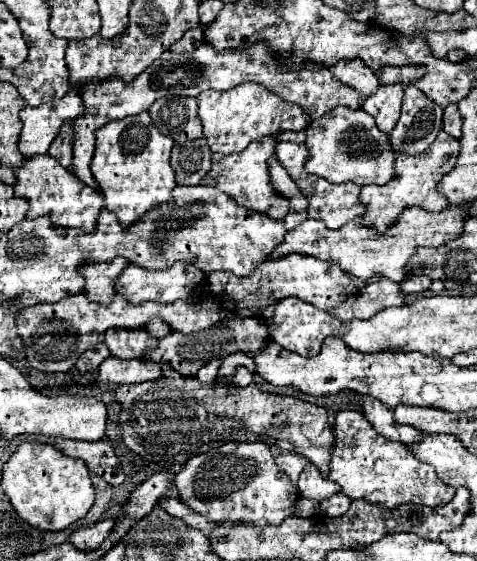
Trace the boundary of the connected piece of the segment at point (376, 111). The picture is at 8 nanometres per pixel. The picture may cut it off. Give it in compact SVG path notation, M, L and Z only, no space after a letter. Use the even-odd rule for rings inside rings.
M384 84L362 102L362 110L374 116L378 128L388 134L400 118L402 94L404 94L402 84Z

